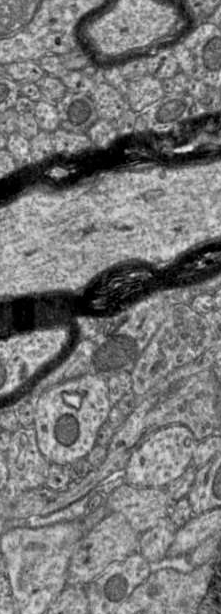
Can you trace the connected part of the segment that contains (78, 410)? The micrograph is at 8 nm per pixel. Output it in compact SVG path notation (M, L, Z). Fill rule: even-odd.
M82 375L47 389L39 397L34 413L40 453L50 463L59 465L85 458L96 445L98 430L107 421L111 408L107 380L99 376Z

